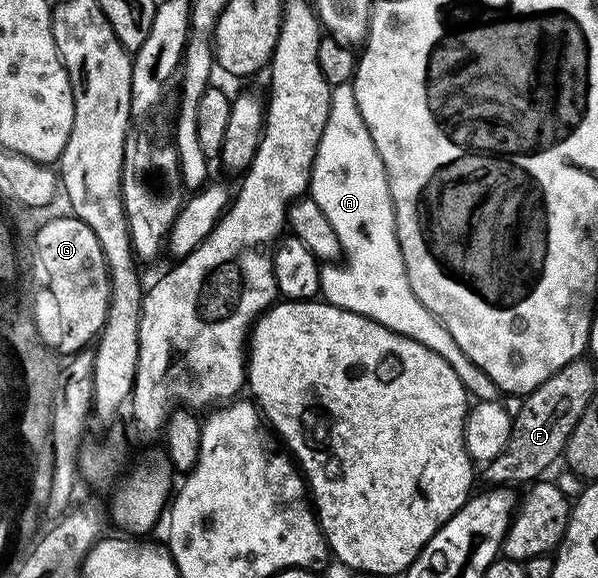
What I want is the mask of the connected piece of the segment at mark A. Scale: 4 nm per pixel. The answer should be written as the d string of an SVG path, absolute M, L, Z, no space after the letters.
M351 85L332 87L328 119L322 132L322 140L316 149L316 158L312 162L310 197L318 204L318 208L332 225L340 241L343 257L345 259L348 257L348 263L345 266L328 264L321 269L320 294L323 301L343 310L366 316L410 340L418 340L418 344L430 348L430 352L438 352L438 356L442 356L442 360L446 360L446 364L450 364L450 368L458 372L458 380L462 380L466 392L476 402L500 402L502 391L498 388L498 384L494 384L494 380L490 380L490 376L486 376L486 372L482 372L482 368L478 368L478 364L474 364L474 360L470 360L470 356L466 356L462 348L458 348L458 344L450 336L444 324L424 307L422 300L418 300L418 296L414 296L410 288L410 280L406 276L404 267L404 257L396 235L396 213L392 207L388 177L384 171L378 148L362 120L362 114L358 112L358 104L354 100Z

